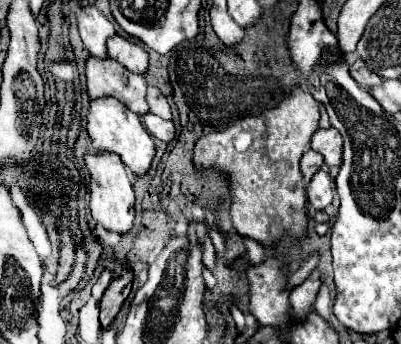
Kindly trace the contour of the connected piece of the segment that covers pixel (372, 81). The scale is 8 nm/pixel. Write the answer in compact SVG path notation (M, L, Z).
M357 60L353 66L351 66L351 76L353 76L353 80L359 84L359 86L363 86L363 88L373 88L375 84L381 84L383 82L383 78L381 76L377 76L375 72L371 72L371 70L367 70L367 66L363 64L363 60Z

